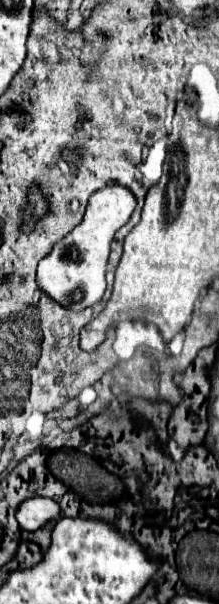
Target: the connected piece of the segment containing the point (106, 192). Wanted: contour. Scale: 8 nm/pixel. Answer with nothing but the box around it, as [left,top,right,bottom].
[37,184,135,312]

